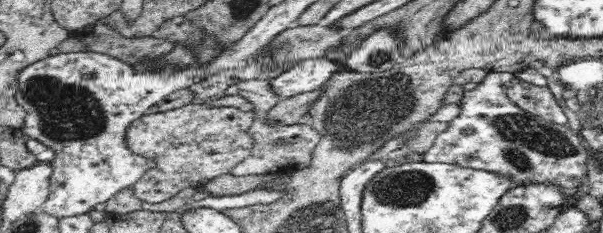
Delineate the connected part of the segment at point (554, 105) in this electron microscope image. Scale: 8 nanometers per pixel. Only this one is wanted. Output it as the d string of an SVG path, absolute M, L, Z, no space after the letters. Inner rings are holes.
M510 75L506 95L519 111L542 117L548 122L568 125L568 119L548 87L536 86Z

